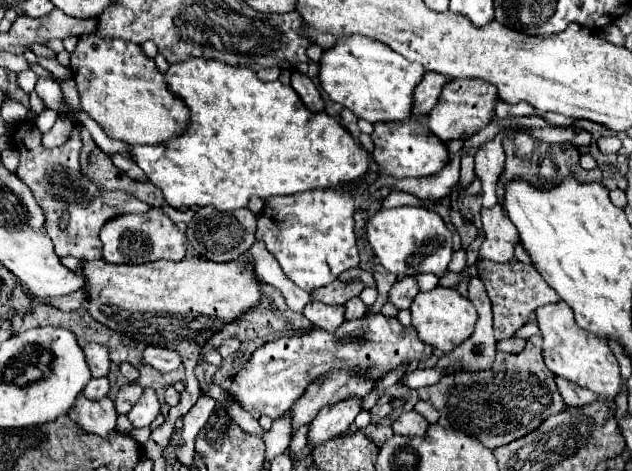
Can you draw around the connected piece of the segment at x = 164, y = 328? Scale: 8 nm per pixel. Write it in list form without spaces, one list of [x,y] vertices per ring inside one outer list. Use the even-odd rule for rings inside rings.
[[[182,258],[180,262],[156,260],[146,264],[126,264],[114,266],[104,260],[84,262],[82,274],[86,276],[86,288],[90,292],[88,312],[106,328],[126,334],[136,344],[142,346],[160,346],[174,350],[182,356],[182,364],[186,368],[186,378],[194,372],[196,362],[200,360],[200,352],[204,344],[212,338],[212,334],[220,332],[222,326],[238,320],[250,308],[260,306],[262,302],[262,282],[256,276],[254,260],[234,260],[234,262],[212,262],[206,258]]]

